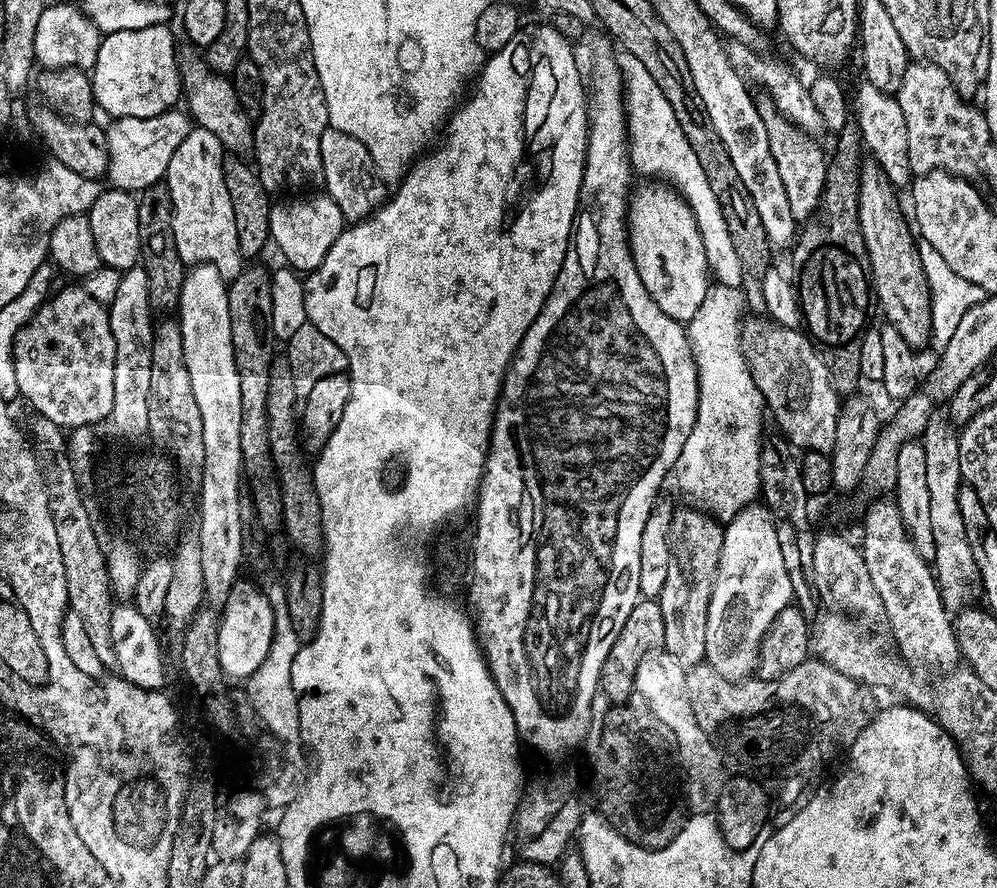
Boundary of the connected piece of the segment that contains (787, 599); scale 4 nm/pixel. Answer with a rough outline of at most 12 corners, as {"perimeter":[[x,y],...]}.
{"perimeter":[[772,513],[727,521],[707,664],[728,680],[757,671],[760,644],[793,603]]}

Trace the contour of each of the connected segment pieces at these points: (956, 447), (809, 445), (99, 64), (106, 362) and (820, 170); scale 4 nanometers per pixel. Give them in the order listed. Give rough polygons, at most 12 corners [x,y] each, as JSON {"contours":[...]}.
{"contours":[[[943,415],[922,433],[932,561],[944,608],[971,603],[977,564],[958,506],[960,437]],[[745,319],[740,348],[779,435],[831,453],[842,405],[800,328]],[[168,24],[109,32],[90,70],[109,117],[154,118],[182,96]],[[53,291],[13,342],[19,395],[65,430],[107,421],[114,334]],[[772,106],[763,109],[770,154],[790,214],[819,209],[826,154]]]}

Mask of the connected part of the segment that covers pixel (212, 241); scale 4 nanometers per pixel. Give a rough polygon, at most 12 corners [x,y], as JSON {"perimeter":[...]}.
{"perimeter":[[193,127],[166,183],[186,266],[225,282],[246,267],[222,166],[226,150]]}

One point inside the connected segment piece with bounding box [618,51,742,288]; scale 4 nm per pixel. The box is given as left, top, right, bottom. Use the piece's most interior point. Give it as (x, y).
(657, 146)

